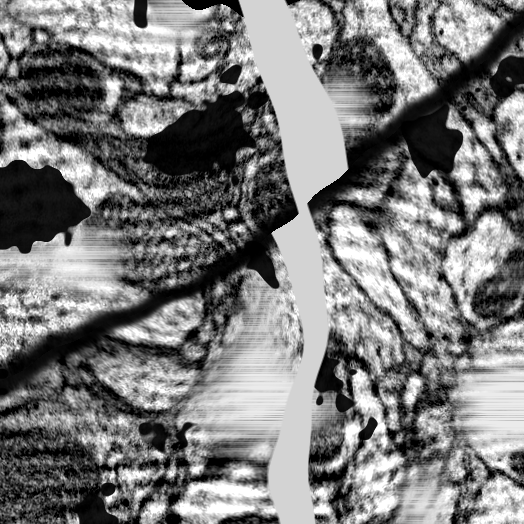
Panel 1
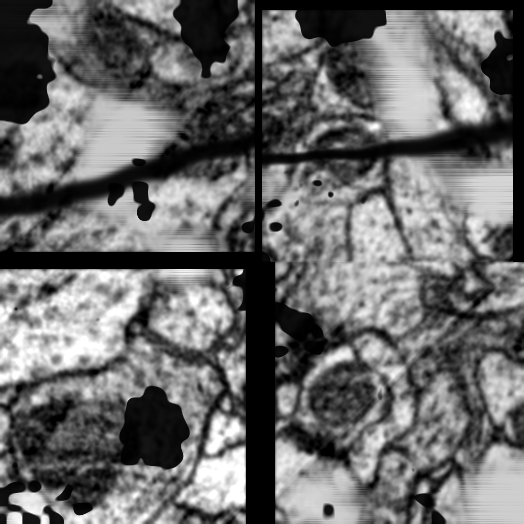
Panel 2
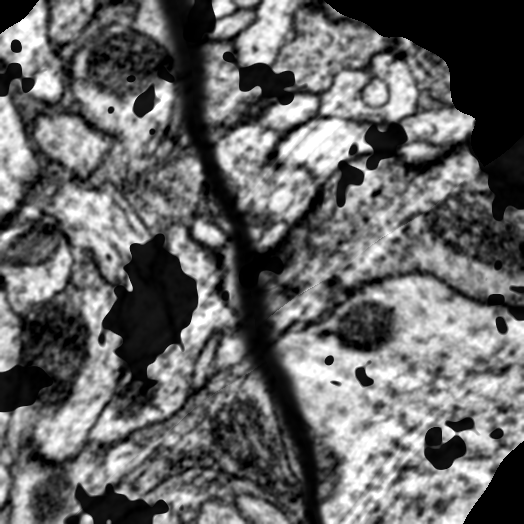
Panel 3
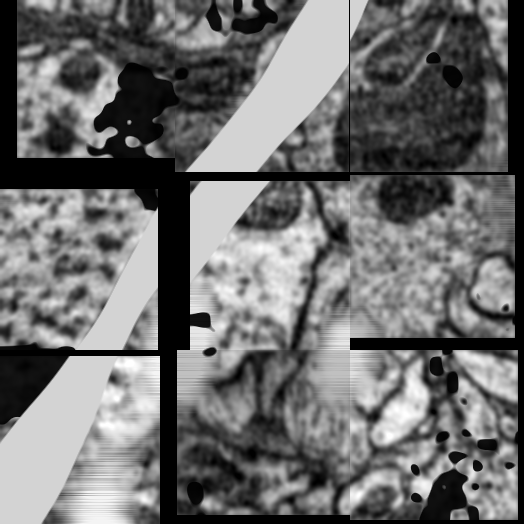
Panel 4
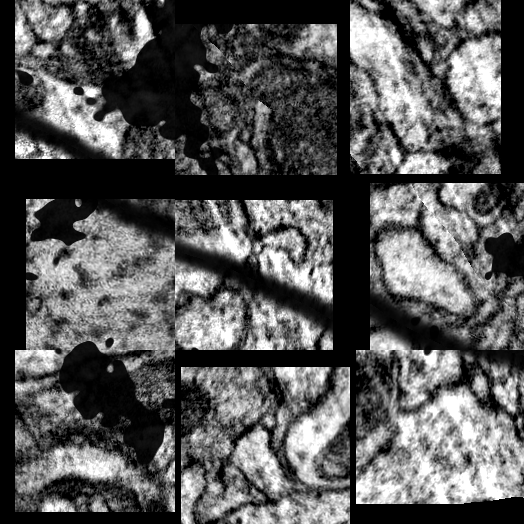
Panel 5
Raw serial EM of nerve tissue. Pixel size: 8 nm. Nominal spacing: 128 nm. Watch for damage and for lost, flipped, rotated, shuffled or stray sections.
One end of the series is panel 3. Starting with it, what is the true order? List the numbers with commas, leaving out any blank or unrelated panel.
3, 2, 1, 5, 4

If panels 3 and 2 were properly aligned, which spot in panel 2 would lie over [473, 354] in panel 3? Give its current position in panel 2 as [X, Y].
[14, 321]

